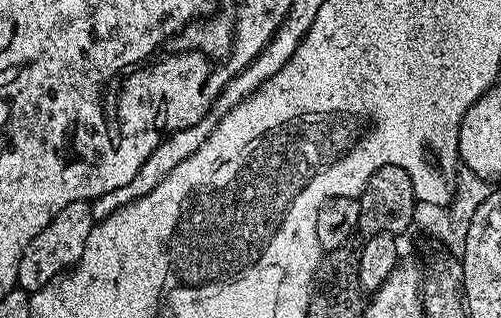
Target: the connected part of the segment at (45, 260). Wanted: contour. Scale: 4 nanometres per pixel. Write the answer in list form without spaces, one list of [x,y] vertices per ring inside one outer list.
[[[78,201],[69,203],[69,207],[61,207],[55,218],[35,236],[33,243],[25,247],[19,260],[18,288],[24,289],[28,295],[33,294],[77,264],[85,251],[85,239],[89,239],[89,231],[95,226],[96,220],[88,202]]]

